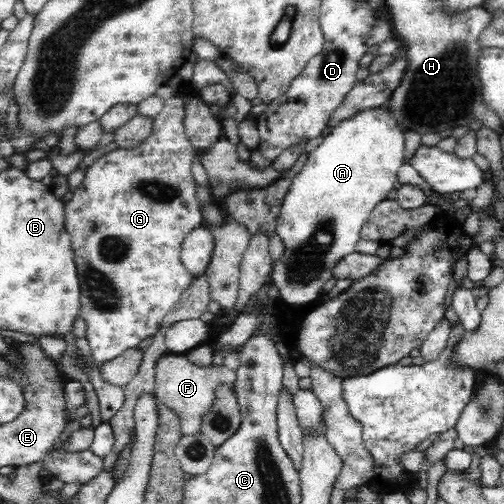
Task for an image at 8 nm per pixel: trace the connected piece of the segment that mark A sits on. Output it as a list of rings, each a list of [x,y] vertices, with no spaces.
[[[388,102],[382,103],[378,108],[370,108],[350,120],[340,122],[318,148],[308,154],[308,161],[302,171],[292,175],[293,184],[282,200],[274,230],[282,238],[286,252],[284,258],[272,266],[269,290],[272,300],[278,298],[285,306],[308,306],[308,302],[316,302],[320,288],[328,278],[332,278],[334,266],[344,256],[355,252],[355,246],[361,238],[361,228],[369,219],[369,214],[378,203],[388,199],[397,180],[398,170],[405,164],[405,132],[398,127],[396,120],[387,111],[388,108]]]

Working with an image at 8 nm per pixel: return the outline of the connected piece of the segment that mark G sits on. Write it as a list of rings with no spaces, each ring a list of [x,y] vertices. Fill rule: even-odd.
[[[176,83],[177,92],[175,95],[164,101],[163,110],[154,118],[152,124],[152,134],[134,149],[116,149],[105,156],[100,156],[91,166],[87,166],[86,176],[80,187],[74,190],[72,199],[65,205],[65,229],[69,232],[73,250],[74,259],[79,276],[79,287],[81,292],[81,310],[80,316],[84,318],[87,326],[87,339],[91,349],[91,354],[96,364],[108,363],[109,360],[120,356],[124,351],[135,348],[146,338],[154,336],[164,316],[176,306],[182,292],[192,284],[192,275],[184,268],[180,259],[181,245],[185,236],[202,226],[203,216],[200,212],[198,200],[196,200],[196,184],[191,174],[193,159],[198,154],[197,149],[190,143],[186,137],[184,129],[184,116],[186,114],[185,96],[192,93],[187,84]]]

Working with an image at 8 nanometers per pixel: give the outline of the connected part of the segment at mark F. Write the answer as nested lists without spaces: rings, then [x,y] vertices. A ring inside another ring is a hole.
[[[166,353],[157,360],[155,365],[155,395],[159,401],[176,412],[184,436],[201,432],[202,416],[210,410],[218,386],[225,384],[228,389],[234,390],[235,380],[235,370],[226,367],[226,365],[197,366],[188,360],[186,354]]]

